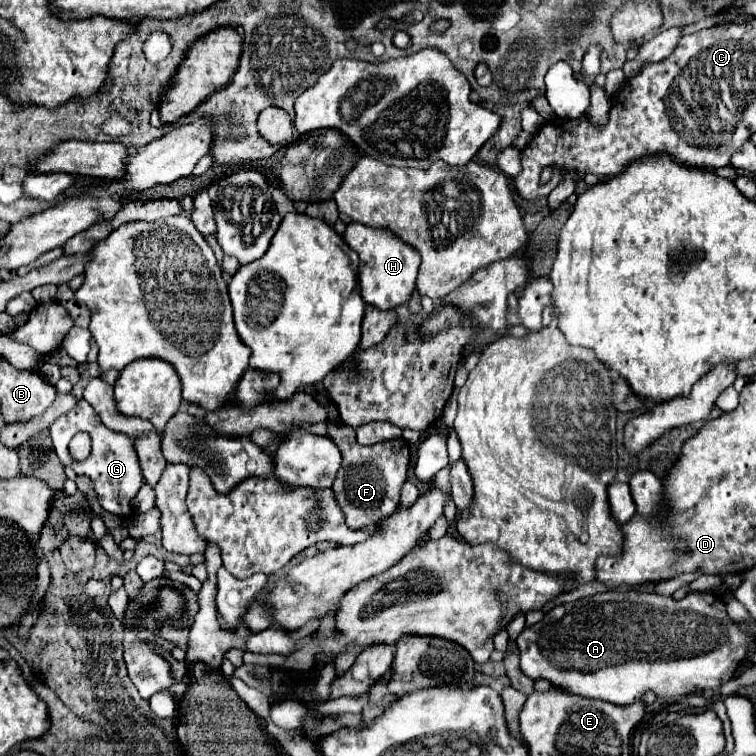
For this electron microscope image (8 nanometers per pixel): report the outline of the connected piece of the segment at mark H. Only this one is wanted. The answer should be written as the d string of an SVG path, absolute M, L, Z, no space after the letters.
M351 221L345 231L345 241L351 249L359 253L359 283L361 283L361 297L365 303L375 305L379 309L399 307L409 301L411 293L415 291L415 279L421 265L421 255L415 247L403 243L401 237L393 235L387 227L369 227L357 221Z

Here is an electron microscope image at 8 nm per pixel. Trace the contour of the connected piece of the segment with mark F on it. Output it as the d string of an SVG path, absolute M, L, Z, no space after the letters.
M329 423L327 435L335 439L335 443L343 453L343 465L333 483L333 491L335 491L335 497L339 499L339 505L345 511L347 525L351 529L373 527L375 523L391 515L395 507L399 507L401 487L407 481L407 471L411 463L409 443L405 439L391 439L385 443L359 445L355 437L355 429L351 429L349 425L337 425L337 423Z

